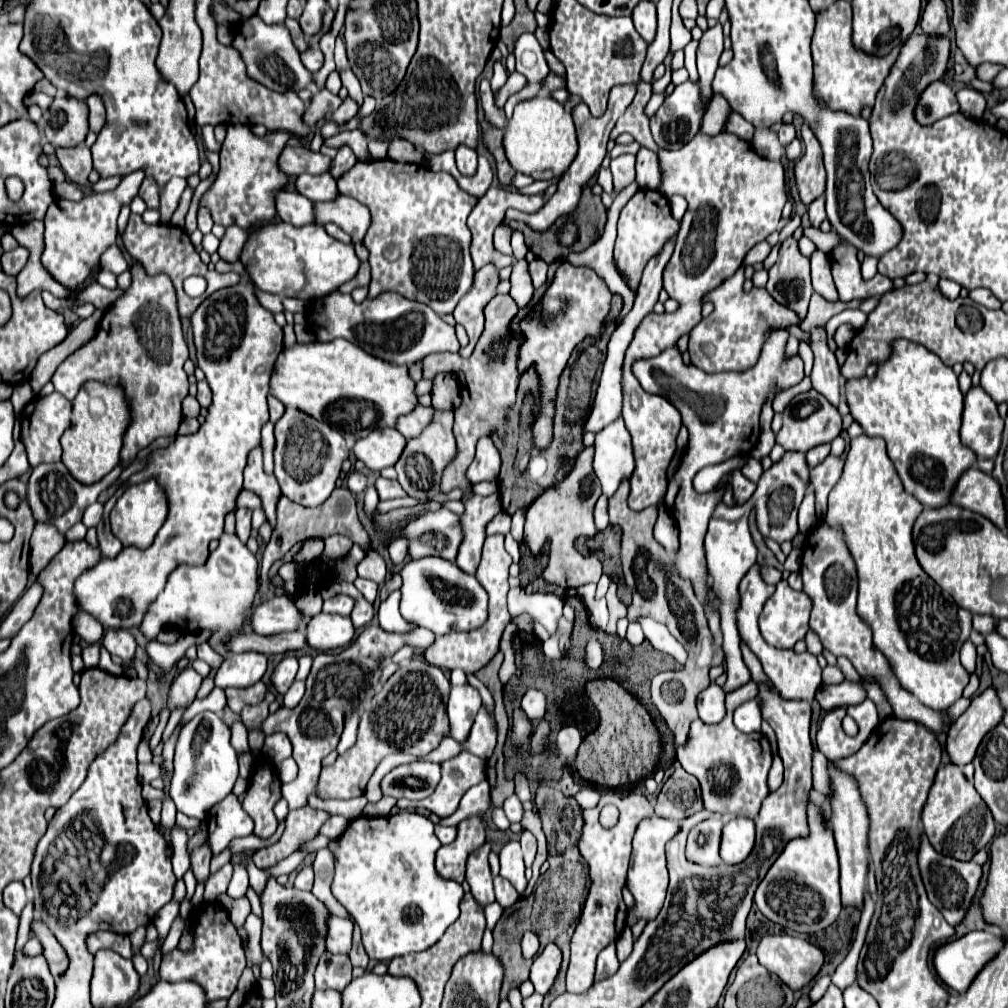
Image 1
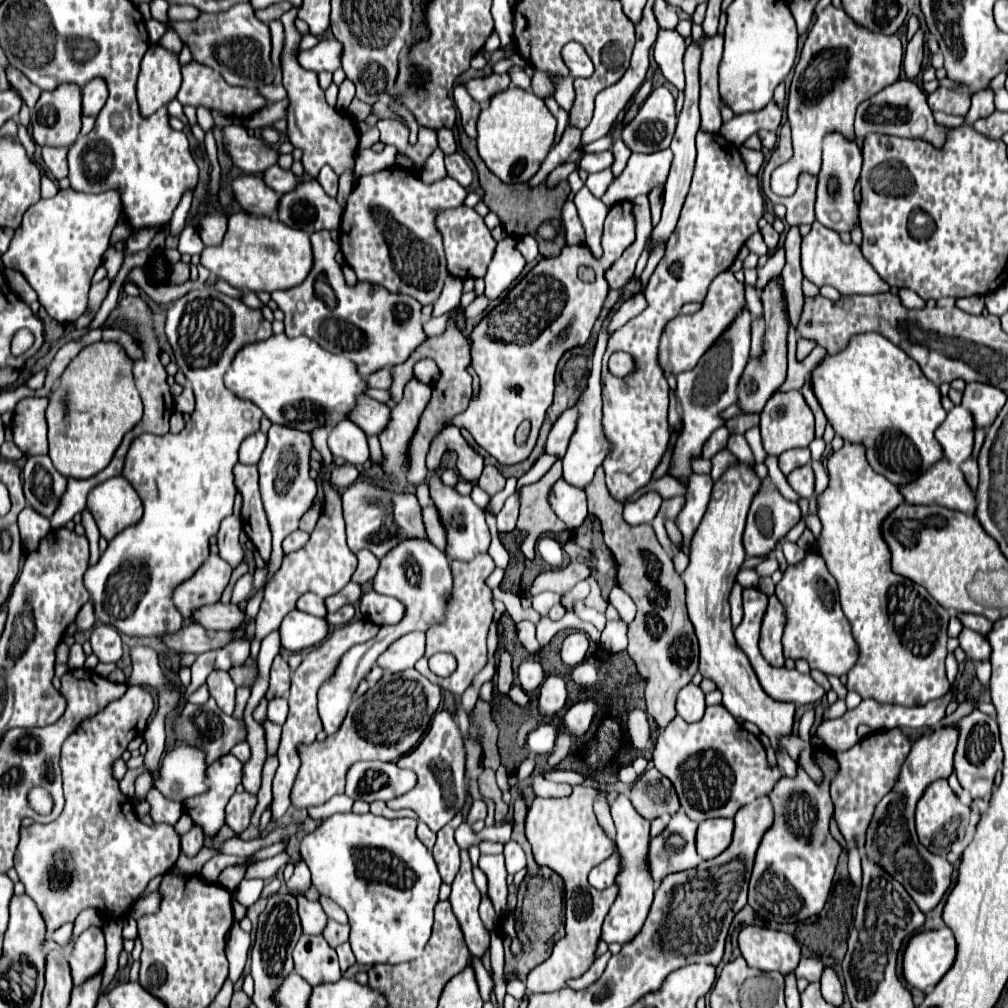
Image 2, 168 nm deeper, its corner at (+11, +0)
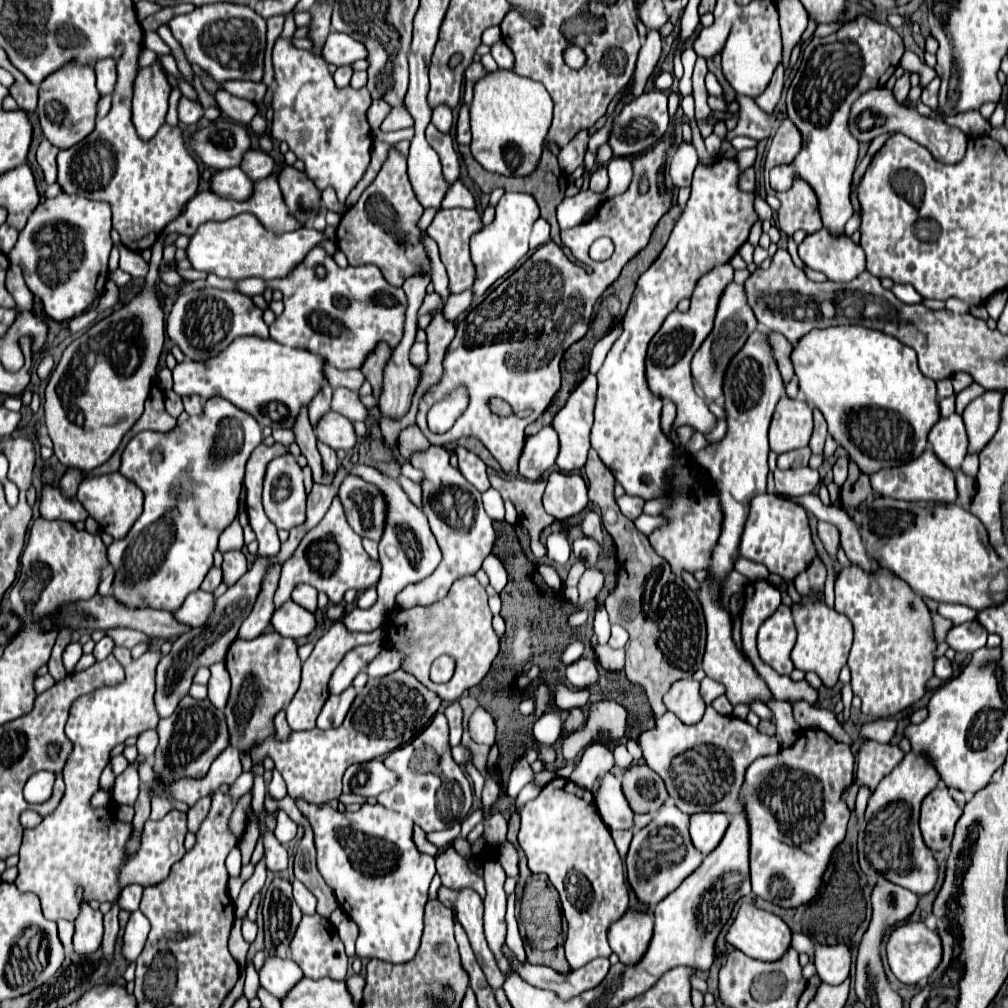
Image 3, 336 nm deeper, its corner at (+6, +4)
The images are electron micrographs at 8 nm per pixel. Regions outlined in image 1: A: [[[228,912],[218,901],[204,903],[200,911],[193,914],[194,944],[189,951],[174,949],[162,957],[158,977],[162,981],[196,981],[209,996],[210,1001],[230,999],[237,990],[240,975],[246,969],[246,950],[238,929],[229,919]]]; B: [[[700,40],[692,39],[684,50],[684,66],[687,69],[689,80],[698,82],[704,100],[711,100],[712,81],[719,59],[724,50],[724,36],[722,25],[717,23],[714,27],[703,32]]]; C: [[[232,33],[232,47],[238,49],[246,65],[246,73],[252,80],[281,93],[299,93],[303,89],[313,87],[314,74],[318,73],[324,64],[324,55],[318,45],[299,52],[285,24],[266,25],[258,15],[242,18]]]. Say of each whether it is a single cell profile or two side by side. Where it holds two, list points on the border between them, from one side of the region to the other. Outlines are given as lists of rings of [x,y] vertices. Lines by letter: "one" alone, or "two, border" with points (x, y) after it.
A: one
B: two, border (699, 41), (695, 52), (698, 81)
C: two, border (300, 52), (300, 61), (309, 71), (314, 73)

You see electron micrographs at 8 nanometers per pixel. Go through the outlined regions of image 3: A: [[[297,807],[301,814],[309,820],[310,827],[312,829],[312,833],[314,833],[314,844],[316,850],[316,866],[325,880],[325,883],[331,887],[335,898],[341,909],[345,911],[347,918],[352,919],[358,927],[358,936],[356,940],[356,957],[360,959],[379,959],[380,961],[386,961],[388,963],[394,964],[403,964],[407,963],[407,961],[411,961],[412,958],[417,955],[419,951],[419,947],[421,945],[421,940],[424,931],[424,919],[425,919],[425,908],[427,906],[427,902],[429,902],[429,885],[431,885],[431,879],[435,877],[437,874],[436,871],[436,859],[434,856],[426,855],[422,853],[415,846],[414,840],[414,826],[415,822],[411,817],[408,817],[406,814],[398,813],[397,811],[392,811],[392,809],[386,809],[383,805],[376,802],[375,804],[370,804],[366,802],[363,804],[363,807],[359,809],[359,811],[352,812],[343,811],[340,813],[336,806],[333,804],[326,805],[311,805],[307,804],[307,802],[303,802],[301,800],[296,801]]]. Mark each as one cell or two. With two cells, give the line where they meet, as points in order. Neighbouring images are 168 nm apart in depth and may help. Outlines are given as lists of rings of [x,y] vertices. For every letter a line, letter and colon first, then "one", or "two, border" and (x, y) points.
A: one

